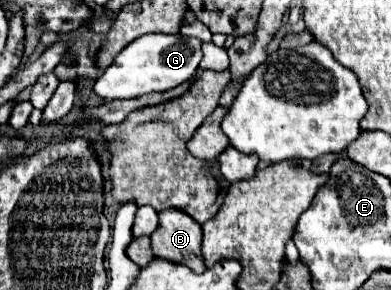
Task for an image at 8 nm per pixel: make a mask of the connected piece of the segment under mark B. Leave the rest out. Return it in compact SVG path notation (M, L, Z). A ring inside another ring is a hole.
M179 209L159 213L159 227L153 231L151 249L155 257L185 263L191 271L203 273L201 259L201 225Z

